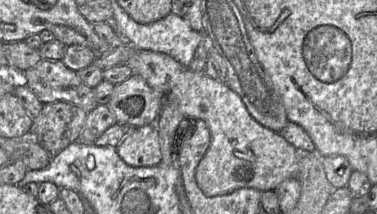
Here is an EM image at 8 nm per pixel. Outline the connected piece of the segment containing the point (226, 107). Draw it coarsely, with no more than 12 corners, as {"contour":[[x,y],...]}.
{"contour":[[140,50],[125,65],[211,142],[205,196],[271,191],[299,151],[226,84]]}

